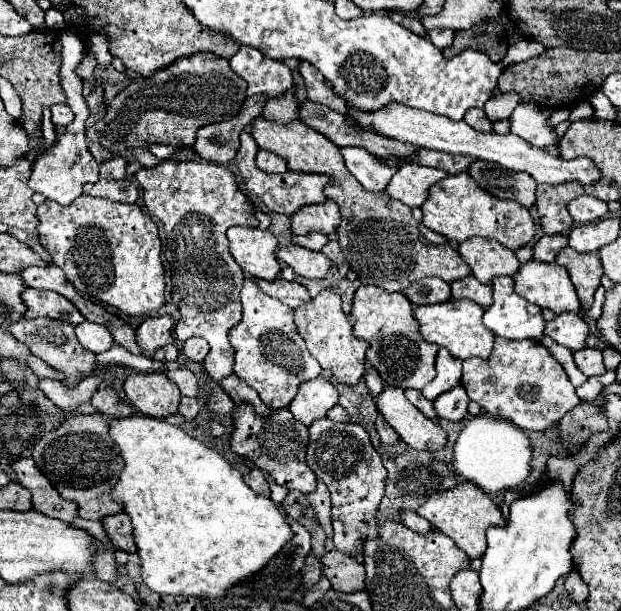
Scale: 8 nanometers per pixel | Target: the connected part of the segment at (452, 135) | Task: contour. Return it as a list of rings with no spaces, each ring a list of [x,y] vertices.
[[[388,104],[388,108],[380,108],[380,112],[356,112],[356,108],[348,108],[348,116],[356,116],[356,120],[360,120],[360,124],[368,124],[368,128],[372,128],[380,136],[408,142],[418,148],[496,162],[496,164],[502,164],[504,168],[510,168],[516,172],[528,172],[540,184],[562,184],[566,180],[580,180],[582,184],[592,184],[600,176],[596,166],[590,162],[590,158],[562,160],[558,156],[548,154],[542,148],[536,148],[536,146],[524,142],[516,134],[504,134],[504,136],[500,136],[496,132],[480,134],[474,128],[470,128],[464,120],[452,122],[446,116],[436,116],[436,114],[430,114],[424,110],[416,110],[416,108],[402,108],[402,104]]]

